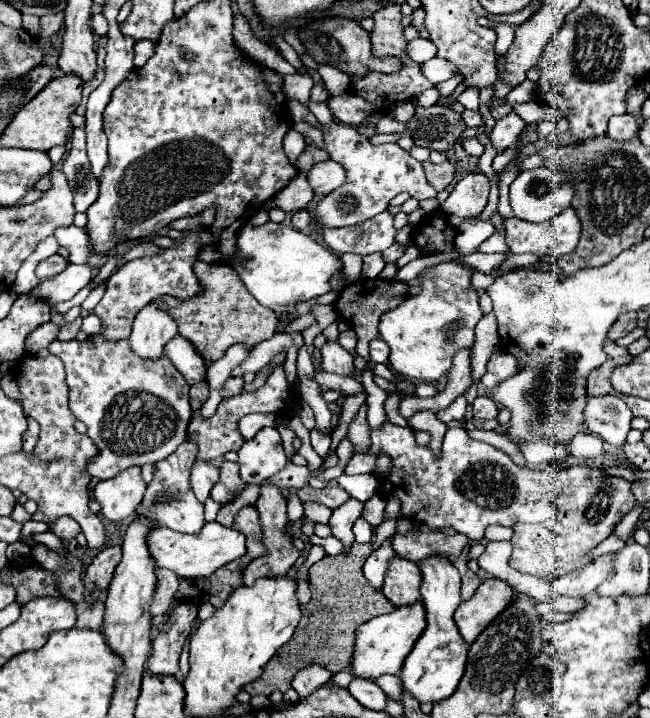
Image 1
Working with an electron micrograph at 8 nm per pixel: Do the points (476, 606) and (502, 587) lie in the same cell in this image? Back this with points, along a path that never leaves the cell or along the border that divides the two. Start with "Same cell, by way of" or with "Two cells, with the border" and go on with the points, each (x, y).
Same cell, by way of (490, 600)

